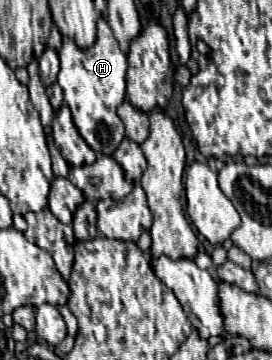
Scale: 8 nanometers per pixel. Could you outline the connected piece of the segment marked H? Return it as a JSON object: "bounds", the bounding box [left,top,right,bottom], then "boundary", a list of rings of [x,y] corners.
{"bounds":[57,17,127,155],"boundary":[[[101,17],[97,23],[97,41],[89,49],[79,49],[71,39],[63,39],[63,47],[59,51],[61,69],[57,75],[57,83],[63,89],[64,102],[73,113],[73,121],[85,139],[85,143],[103,155],[113,155],[119,143],[125,139],[125,127],[117,117],[117,107],[125,99],[125,73],[127,73],[127,57],[119,49],[107,21]]]}

